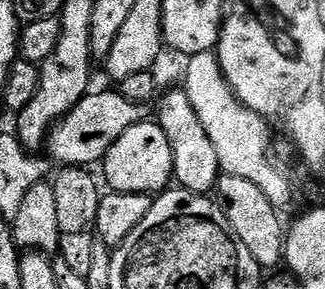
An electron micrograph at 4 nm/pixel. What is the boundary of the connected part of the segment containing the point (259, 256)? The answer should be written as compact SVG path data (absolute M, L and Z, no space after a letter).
M227 174L221 175L220 181L216 183L214 196L221 210L228 215L234 234L238 234L238 238L242 238L243 244L246 245L246 250L250 250L250 258L254 258L254 262L259 264L261 269L279 269L276 267L279 264L281 267L284 260L286 224L280 221L281 213L270 202L270 198L266 198L266 194L262 194L262 190L254 186L254 182L246 182L244 176Z

